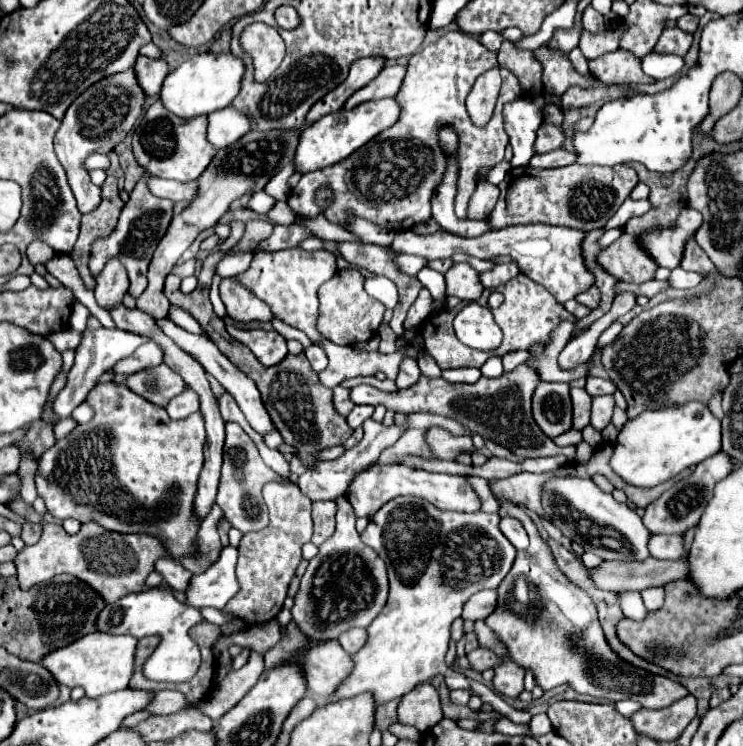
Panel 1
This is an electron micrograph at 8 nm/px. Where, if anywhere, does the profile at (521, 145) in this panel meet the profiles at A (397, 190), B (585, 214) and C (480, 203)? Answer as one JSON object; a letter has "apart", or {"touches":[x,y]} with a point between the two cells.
{"A":{"touches":[502,116]},"B":{"touches":[519,167]},"C":"apart"}

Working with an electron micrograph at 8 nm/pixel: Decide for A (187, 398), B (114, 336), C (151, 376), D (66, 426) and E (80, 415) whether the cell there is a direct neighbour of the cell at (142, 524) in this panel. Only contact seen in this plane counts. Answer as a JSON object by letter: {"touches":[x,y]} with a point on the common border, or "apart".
{"A":{"touches":[179,418]},"B":{"touches":[88,392]},"C":{"touches":[143,397]},"D":{"touches":[67,434]},"E":{"touches":[92,415]}}

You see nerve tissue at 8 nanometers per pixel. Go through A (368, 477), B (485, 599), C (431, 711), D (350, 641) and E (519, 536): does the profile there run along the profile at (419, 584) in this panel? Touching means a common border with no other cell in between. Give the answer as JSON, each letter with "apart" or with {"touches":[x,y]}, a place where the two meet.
{"A":{"touches":[424,500]},"B":{"touches":[472,595]},"C":{"touches":[414,687]},"D":{"touches":[363,644]},"E":{"touches":[506,536]}}

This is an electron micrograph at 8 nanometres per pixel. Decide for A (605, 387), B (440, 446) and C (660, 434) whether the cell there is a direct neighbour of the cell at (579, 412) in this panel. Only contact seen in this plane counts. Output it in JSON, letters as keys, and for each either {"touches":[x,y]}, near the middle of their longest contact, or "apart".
{"A":{"touches":[587,393]},"B":"apart","C":"apart"}

